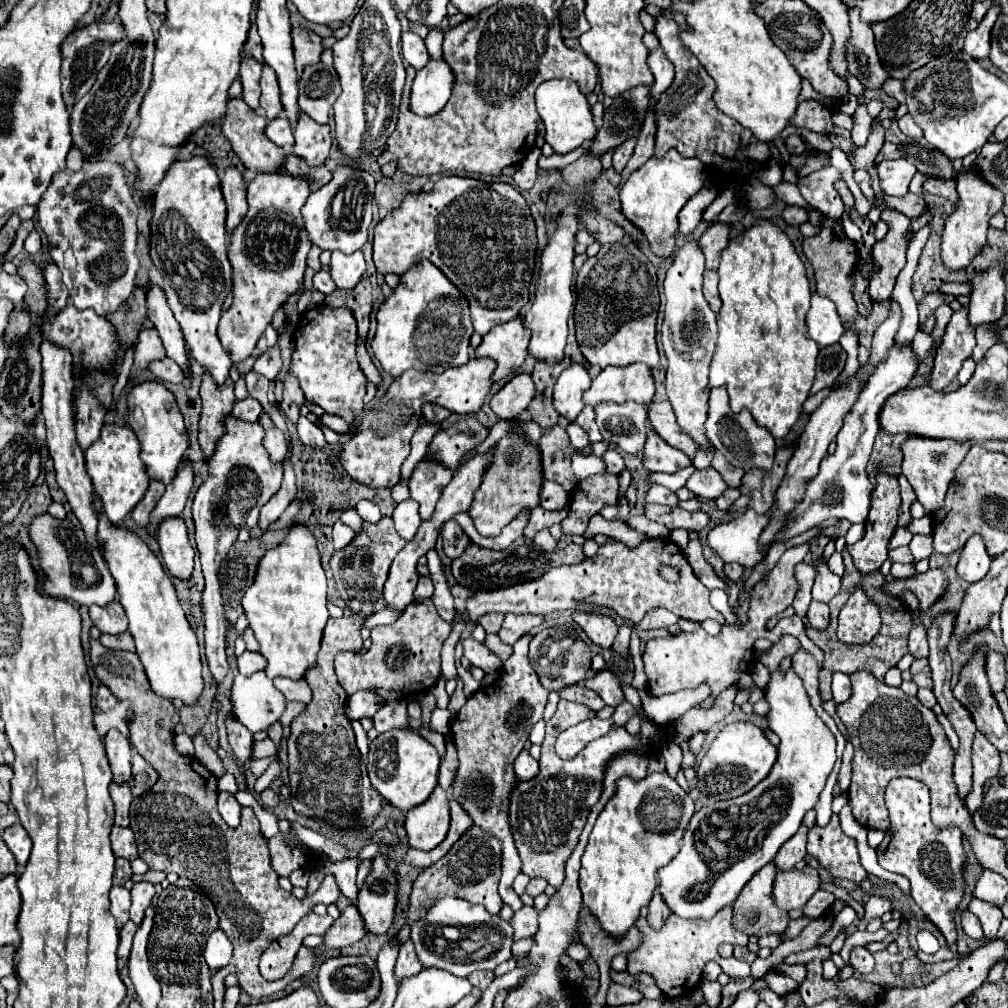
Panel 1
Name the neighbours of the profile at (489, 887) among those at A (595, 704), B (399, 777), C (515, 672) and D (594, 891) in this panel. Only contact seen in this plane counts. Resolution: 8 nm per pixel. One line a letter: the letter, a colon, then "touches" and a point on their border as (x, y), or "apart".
A: apart
B: apart
C: touches (501, 856)
D: apart

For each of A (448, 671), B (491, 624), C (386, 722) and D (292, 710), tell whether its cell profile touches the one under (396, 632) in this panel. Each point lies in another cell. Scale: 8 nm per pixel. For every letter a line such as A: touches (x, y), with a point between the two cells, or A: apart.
A: touches (441, 652)
B: apart
C: touches (395, 699)
D: apart

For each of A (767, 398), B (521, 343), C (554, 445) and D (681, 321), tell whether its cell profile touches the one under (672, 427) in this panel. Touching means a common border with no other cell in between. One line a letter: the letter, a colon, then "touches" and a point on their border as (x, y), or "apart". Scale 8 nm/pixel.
A: apart
B: apart
C: apart
D: touches (681, 426)

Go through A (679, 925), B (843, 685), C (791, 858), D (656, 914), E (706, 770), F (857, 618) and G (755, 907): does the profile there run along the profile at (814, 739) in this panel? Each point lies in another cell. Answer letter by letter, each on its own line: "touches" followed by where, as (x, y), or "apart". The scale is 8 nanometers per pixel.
A: touches (699, 918)
B: apart
C: touches (786, 842)
D: touches (664, 901)
E: touches (755, 784)
F: apart
G: touches (745, 884)

